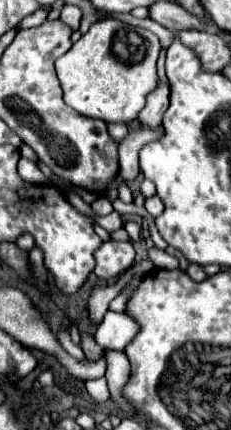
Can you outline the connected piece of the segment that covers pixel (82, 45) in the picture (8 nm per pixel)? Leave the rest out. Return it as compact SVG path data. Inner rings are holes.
M112 18L94 22L90 30L64 56L56 60L56 74L64 90L64 102L76 112L100 118L104 122L130 122L138 118L140 110L146 104L148 92L152 92L158 84L156 76L156 60L160 52L158 38L152 32L138 28L136 32L148 42L144 60L136 64L120 62L112 52L112 38L120 26L122 22Z

